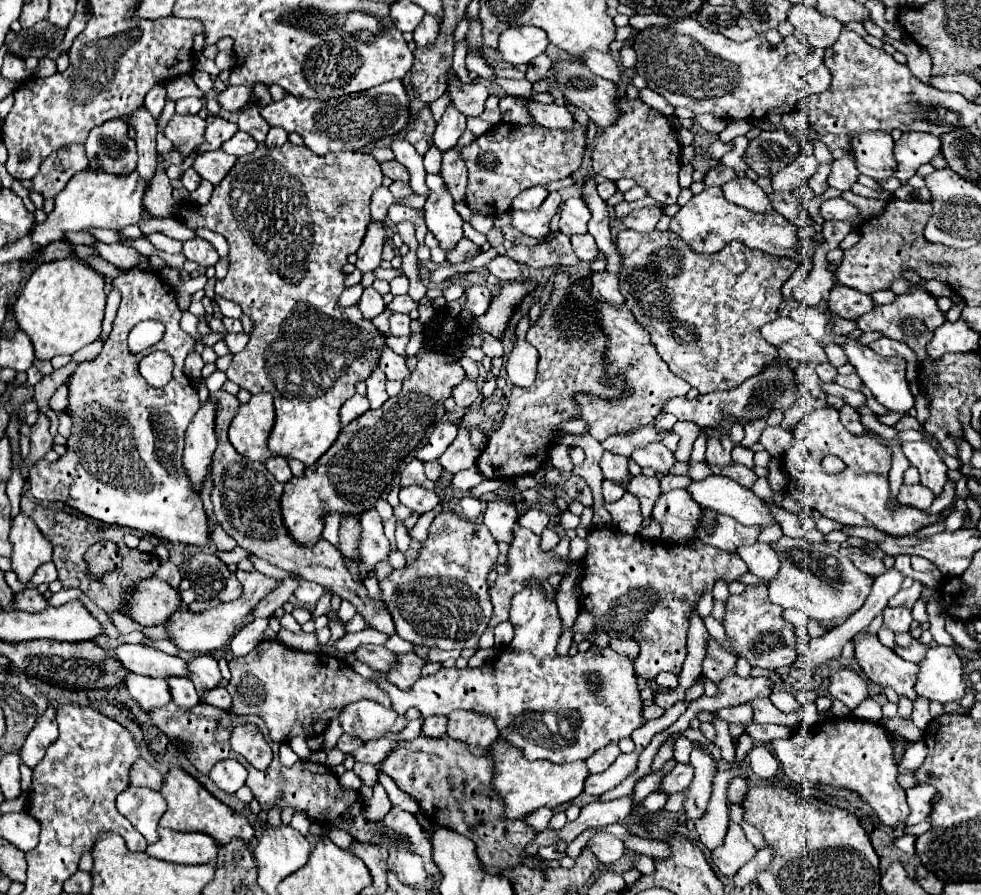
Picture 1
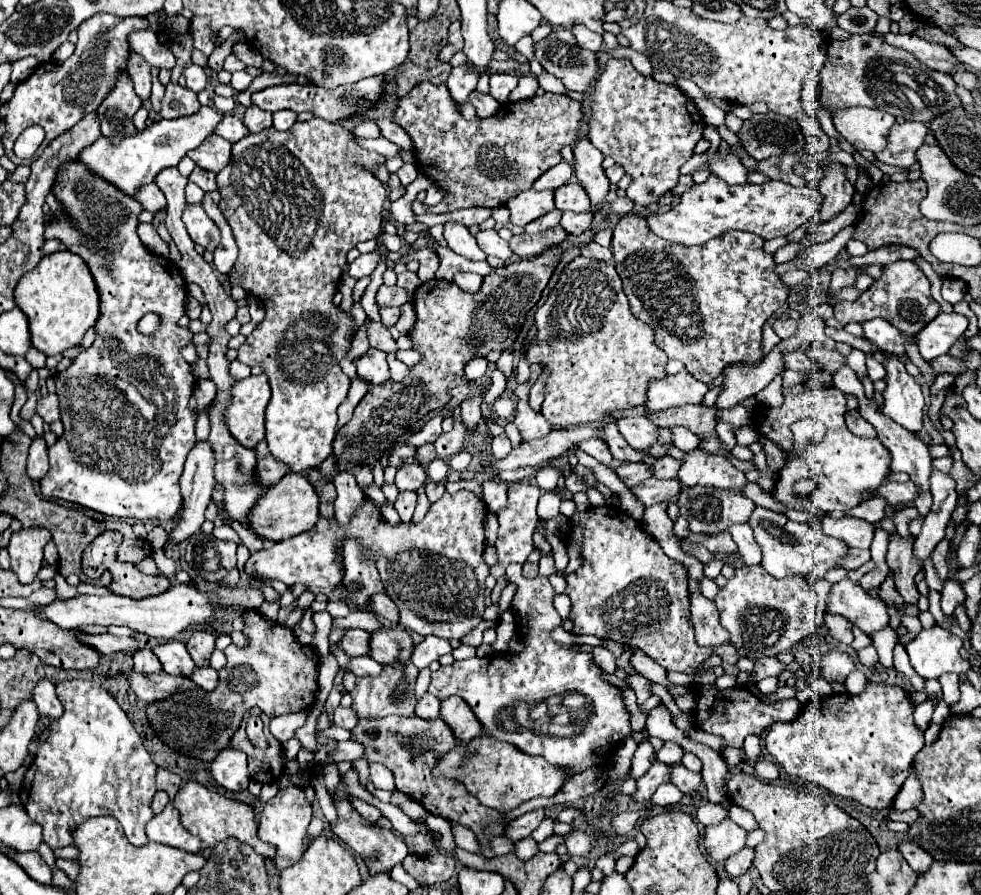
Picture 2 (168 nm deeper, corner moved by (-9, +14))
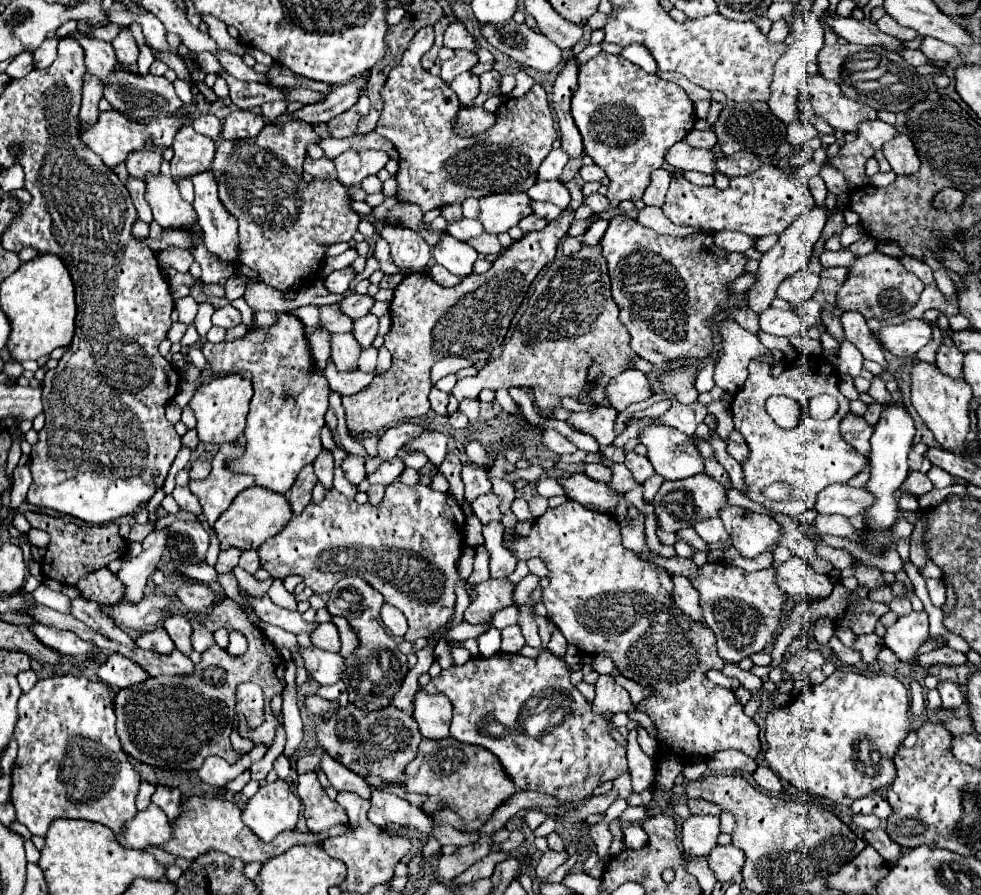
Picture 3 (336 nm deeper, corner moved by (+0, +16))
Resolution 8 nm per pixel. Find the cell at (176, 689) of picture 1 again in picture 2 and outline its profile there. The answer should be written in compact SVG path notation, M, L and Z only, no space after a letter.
M166 642L162 646L156 646L152 650L158 660L162 662L162 668L164 672L172 674L172 676L182 676L182 678L188 678L192 672L194 672L194 660L190 658L188 650L186 650L186 644L184 642Z

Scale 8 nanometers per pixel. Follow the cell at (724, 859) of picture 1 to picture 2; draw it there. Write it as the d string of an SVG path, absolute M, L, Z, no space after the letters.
M724 818L718 826L706 828L704 846L710 858L722 864L726 862L726 858L730 858L732 854L738 854L746 846L746 838L748 838L748 832L742 826L738 826L730 818Z

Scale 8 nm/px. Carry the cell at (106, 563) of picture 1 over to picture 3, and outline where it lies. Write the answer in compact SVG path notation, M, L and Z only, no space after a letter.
M107 568L91 572L83 580L79 580L75 584L75 588L79 590L79 594L85 600L93 600L93 602L97 602L101 606L109 606L109 604L115 606L119 602L119 598L121 598L121 582Z

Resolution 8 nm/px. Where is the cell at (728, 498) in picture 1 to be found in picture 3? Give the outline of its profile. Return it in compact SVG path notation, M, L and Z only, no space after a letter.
M649 422L639 432L639 442L647 448L647 458L655 472L665 480L681 480L703 472L703 456L693 444L691 436L661 424Z

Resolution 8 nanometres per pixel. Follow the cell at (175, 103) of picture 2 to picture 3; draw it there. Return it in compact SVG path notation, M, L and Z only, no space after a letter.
M127 68L115 70L107 76L107 82L103 86L103 96L109 100L113 110L117 110L121 116L125 116L127 120L133 120L133 122L149 120L149 118L155 118L155 116L161 116L161 114L171 116L183 106L183 102L175 94L173 84L167 78L153 76L153 74L141 76L141 74L127 70Z

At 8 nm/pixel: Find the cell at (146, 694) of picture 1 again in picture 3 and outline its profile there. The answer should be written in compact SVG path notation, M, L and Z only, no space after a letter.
M75 598L75 600L71 600L71 614L77 620L85 622L91 630L101 632L103 636L109 636L111 640L117 640L119 644L125 644L125 646L135 648L135 642L113 620L109 620L107 614L101 612L101 606L99 604L89 602L89 600L85 602L83 598Z

